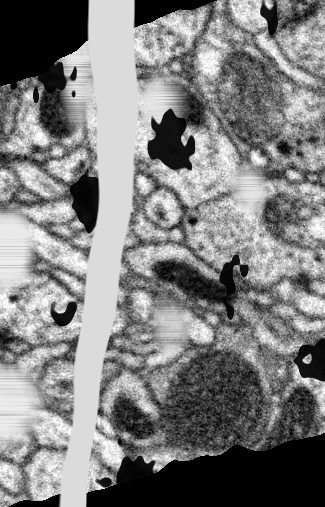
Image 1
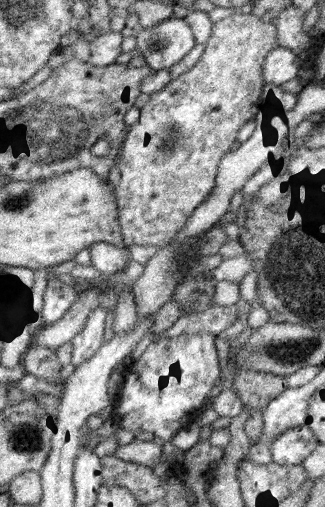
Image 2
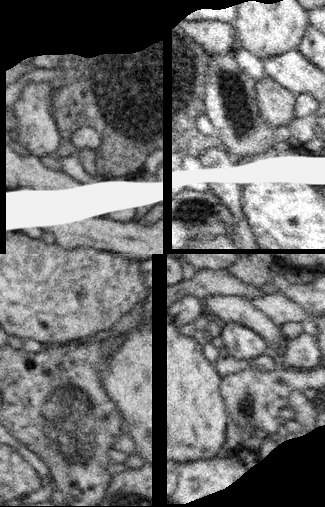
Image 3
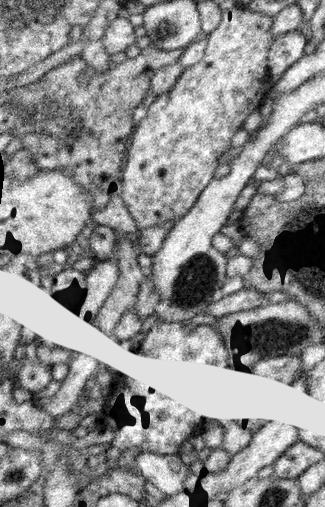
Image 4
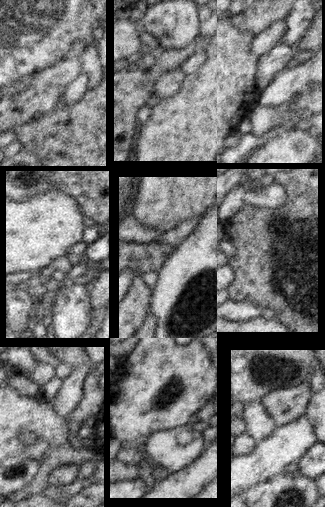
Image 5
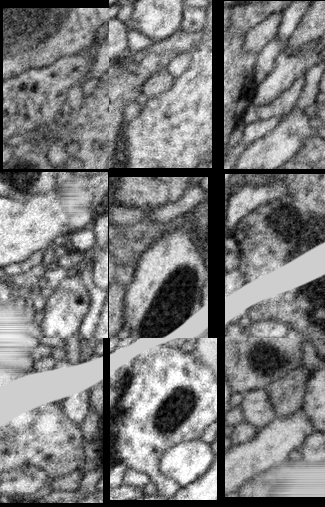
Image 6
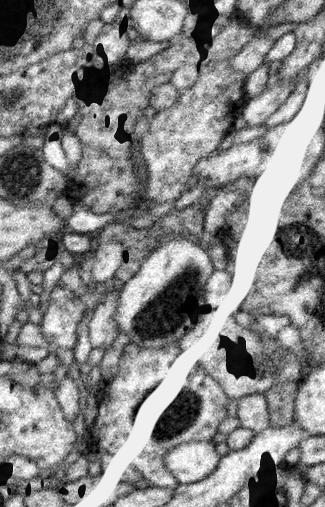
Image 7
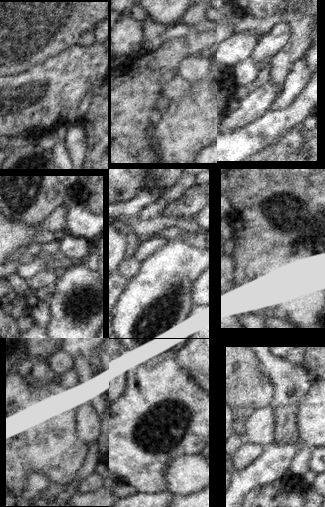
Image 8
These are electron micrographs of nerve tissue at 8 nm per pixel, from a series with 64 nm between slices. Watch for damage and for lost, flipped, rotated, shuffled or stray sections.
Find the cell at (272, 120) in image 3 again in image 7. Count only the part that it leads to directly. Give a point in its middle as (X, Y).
(281, 397)

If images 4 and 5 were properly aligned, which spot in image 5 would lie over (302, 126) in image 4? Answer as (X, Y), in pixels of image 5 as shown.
(292, 136)

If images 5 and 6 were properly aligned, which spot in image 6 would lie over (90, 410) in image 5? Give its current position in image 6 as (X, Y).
(97, 412)

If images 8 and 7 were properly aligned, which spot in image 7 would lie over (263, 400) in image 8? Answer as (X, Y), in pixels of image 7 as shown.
(256, 385)

